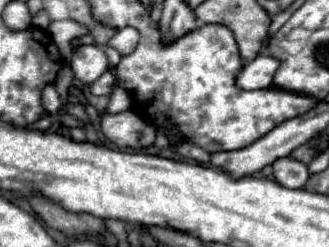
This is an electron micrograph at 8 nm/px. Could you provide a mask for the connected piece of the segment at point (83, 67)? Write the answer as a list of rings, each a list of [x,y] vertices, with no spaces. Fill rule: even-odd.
[[[97,45],[77,47],[71,57],[71,69],[73,69],[75,79],[79,79],[85,85],[91,85],[109,69],[103,47],[97,47]]]

